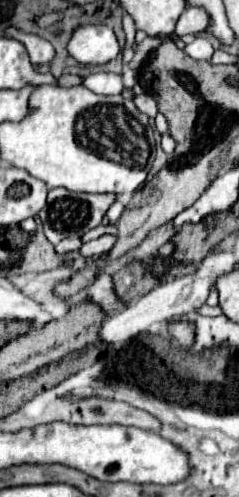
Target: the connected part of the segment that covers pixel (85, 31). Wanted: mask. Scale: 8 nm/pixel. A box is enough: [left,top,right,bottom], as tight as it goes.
[67,24,121,64]

